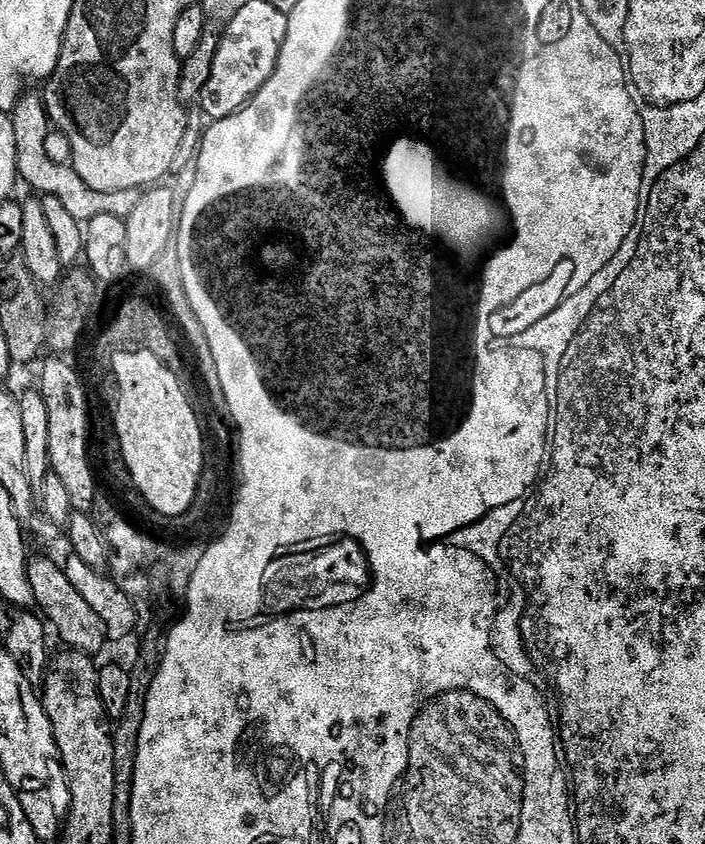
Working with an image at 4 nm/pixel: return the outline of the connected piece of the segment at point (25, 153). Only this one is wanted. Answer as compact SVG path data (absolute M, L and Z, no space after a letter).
M25 91L16 103L16 108L11 112L12 125L14 126L14 146L16 147L16 174L21 181L24 180L33 188L33 193L41 197L53 196L62 202L62 207L70 215L81 222L98 218L98 214L114 214L115 216L128 217L134 206L140 201L141 193L137 190L125 192L95 192L82 182L75 168L62 164L55 164L46 154L46 134L50 130L48 111L44 105L43 95L39 91Z

